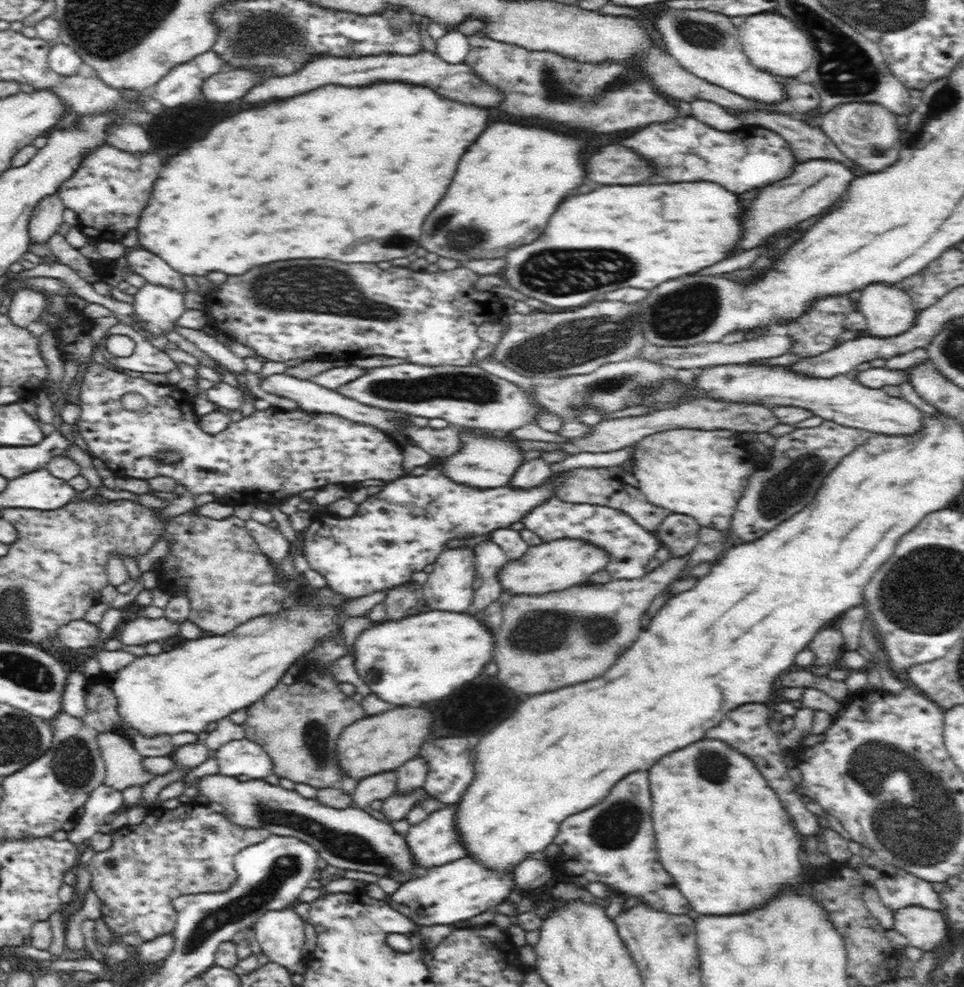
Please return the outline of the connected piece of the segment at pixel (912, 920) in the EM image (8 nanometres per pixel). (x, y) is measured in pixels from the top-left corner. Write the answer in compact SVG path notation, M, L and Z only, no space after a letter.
M906 905L893 910L893 918L893 928L908 939L907 944L923 951L936 950L946 940L946 920L938 910Z

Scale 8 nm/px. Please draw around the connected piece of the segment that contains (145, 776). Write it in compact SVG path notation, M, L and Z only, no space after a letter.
M106 732L98 736L98 744L105 769L104 785L122 791L132 784L147 784L153 778L154 774L143 770L139 763L142 756L130 738Z

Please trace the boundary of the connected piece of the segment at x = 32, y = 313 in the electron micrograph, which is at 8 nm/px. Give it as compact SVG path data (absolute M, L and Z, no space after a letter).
M22 288L16 290L10 297L10 305L6 316L14 325L29 326L31 323L38 321L39 312L47 305L44 294Z

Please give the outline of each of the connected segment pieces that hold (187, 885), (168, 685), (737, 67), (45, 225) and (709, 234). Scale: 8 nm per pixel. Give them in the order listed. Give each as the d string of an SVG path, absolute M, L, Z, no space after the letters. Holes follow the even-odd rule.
M182 803L181 806L173 809L166 809L166 807L149 809L140 824L126 825L112 830L108 835L111 838L110 846L96 851L87 864L91 872L89 888L101 900L100 918L111 932L112 941L101 946L116 944L126 934L136 934L143 941L169 934L176 921L173 900L184 895L228 890L237 880L236 854L243 848L262 842L270 832L266 829L235 826L224 812L213 812L205 805ZM106 858L115 858L115 867L106 867L104 865Z
M298 604L298 606L296 606L294 610L290 610L288 614L276 616L276 618L272 618L272 620L268 620L268 618L256 618L256 620L253 618L248 619L244 624L237 626L232 632L227 633L224 636L207 634L207 636L202 636L197 639L187 639L184 644L180 644L180 646L176 646L175 648L172 648L172 650L168 650L168 652L156 654L156 656L147 655L136 657L136 659L133 662L130 662L128 666L124 666L124 668L120 668L120 670L105 674L107 686L112 684L112 689L117 699L118 713L120 713L122 725L124 725L124 727L133 727L134 729L137 729L137 732L140 732L142 736L146 737L158 736L160 733L174 736L174 734L180 734L180 732L202 732L210 722L218 722L220 718L228 717L231 712L234 712L239 708L252 706L252 704L257 702L262 695L268 694L268 692L278 684L280 674L282 674L282 672L284 672L284 670L286 670L296 658L300 658L304 652L309 656L309 653L312 653L315 648L320 646L320 642L324 642L324 640L328 640L328 638L336 638L338 634L334 632L334 624L332 624L334 620L336 620L336 616L334 616L332 612L318 612L318 614L316 614L316 610L314 610L312 604Z
M666 7L656 12L662 14L660 18L656 18L654 28L660 30L666 50L684 70L710 84L722 86L730 92L738 92L738 96L746 96L748 100L762 100L762 104L774 104L774 100L782 96L782 88L778 88L778 84L782 84L780 78L754 68L744 56L738 28L732 26L730 18L708 9L670 10Z
M56 192L42 198L34 207L29 220L29 240L47 242L50 235L56 233L62 221L64 210L62 197Z
M698 182L698 184L634 184L634 186L602 186L594 192L588 194L578 194L578 196L570 196L570 200L566 200L566 204L562 204L562 208L558 208L558 212L554 212L554 220L550 220L546 232L542 232L542 236L538 240L534 240L534 244L526 244L526 246L518 247L518 252L510 250L510 254L503 256L504 266L500 269L499 274L504 278L508 287L514 292L520 292L526 298L535 298L544 302L548 306L558 306L558 308L572 308L572 306L584 306L592 303L594 298L598 298L598 294L616 290L616 288L648 288L652 290L655 286L665 283L672 279L684 277L684 274L695 273L696 270L710 266L718 260L724 258L724 252L730 248L730 244L736 240L736 236L740 236L738 232L738 224L734 220L734 214L740 210L740 204L736 204L736 196L726 192L724 188L720 188L718 184L712 182Z

